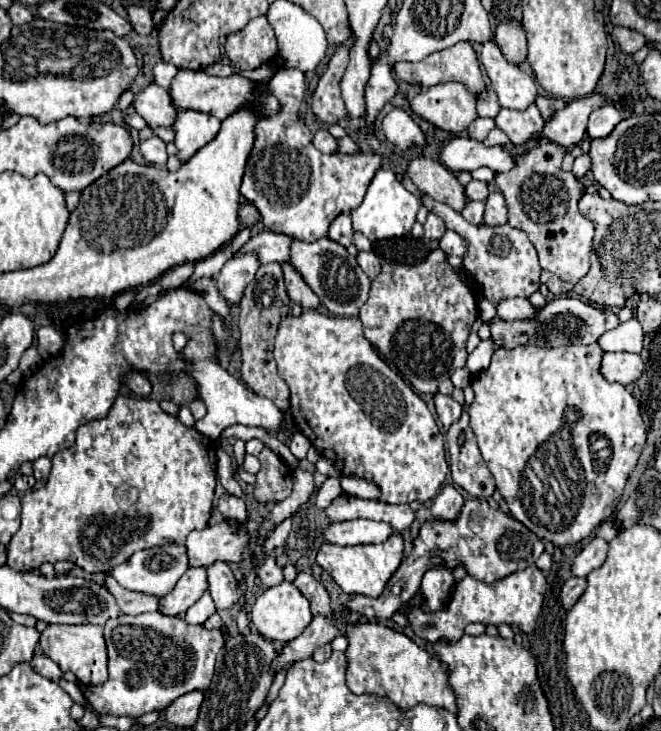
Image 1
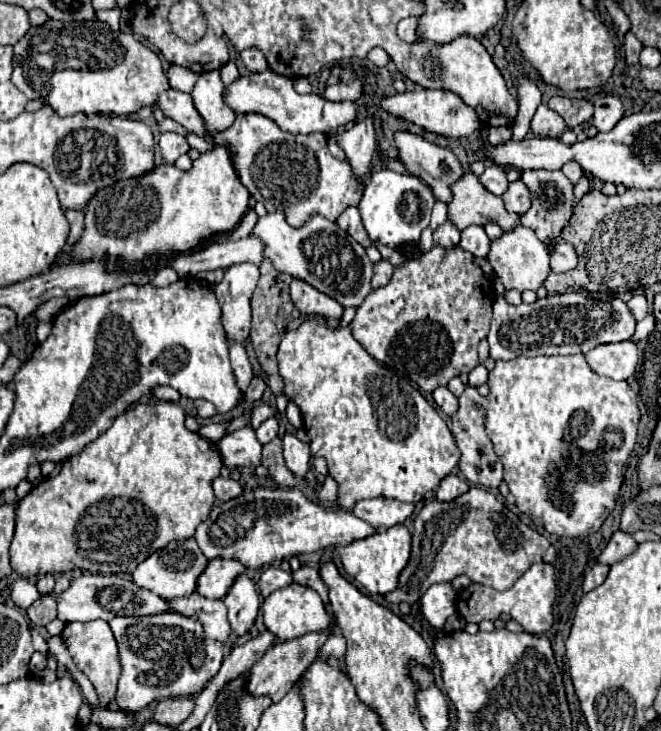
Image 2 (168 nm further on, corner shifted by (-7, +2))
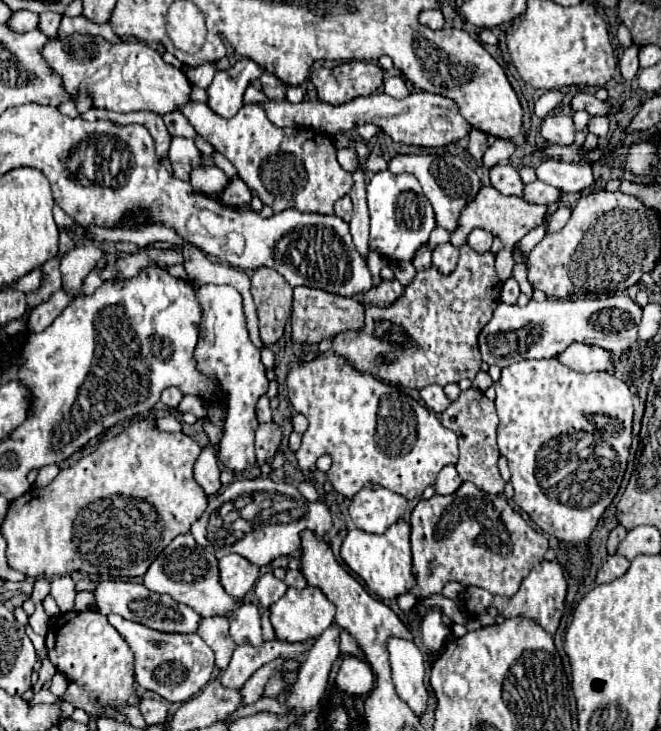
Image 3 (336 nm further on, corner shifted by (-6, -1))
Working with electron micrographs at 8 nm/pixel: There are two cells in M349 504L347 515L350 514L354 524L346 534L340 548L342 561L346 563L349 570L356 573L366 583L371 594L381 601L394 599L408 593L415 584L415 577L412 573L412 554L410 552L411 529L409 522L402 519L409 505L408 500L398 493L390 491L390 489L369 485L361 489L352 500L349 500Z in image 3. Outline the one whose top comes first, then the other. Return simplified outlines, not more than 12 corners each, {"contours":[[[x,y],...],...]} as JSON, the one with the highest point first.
{"contours":[[[380,486],[349,500],[353,527],[380,535],[405,514],[408,500]],[[409,522],[352,527],[340,557],[379,600],[408,593]]]}

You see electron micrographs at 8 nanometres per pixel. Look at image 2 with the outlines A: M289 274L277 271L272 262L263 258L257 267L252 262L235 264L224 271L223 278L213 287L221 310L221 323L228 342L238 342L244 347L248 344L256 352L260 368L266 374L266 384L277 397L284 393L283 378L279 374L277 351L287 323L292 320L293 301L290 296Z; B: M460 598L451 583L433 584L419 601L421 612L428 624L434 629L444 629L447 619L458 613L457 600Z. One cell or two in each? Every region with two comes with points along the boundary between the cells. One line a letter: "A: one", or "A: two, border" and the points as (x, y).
A: two, border (258, 267), (259, 277), (249, 302), (251, 309), (249, 343)
B: one

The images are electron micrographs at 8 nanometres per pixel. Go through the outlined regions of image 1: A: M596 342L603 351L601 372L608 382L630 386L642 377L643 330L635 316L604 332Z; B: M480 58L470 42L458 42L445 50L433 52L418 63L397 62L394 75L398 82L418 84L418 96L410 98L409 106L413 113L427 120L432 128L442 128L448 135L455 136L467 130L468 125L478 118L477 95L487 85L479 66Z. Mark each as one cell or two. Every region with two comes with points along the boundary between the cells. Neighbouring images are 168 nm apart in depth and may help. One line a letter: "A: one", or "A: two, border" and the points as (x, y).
A: two, border (603, 353), (605, 351), (627, 351), (639, 354)
B: two, border (419, 88), (456, 80), (463, 83), (469, 91), (476, 95)

